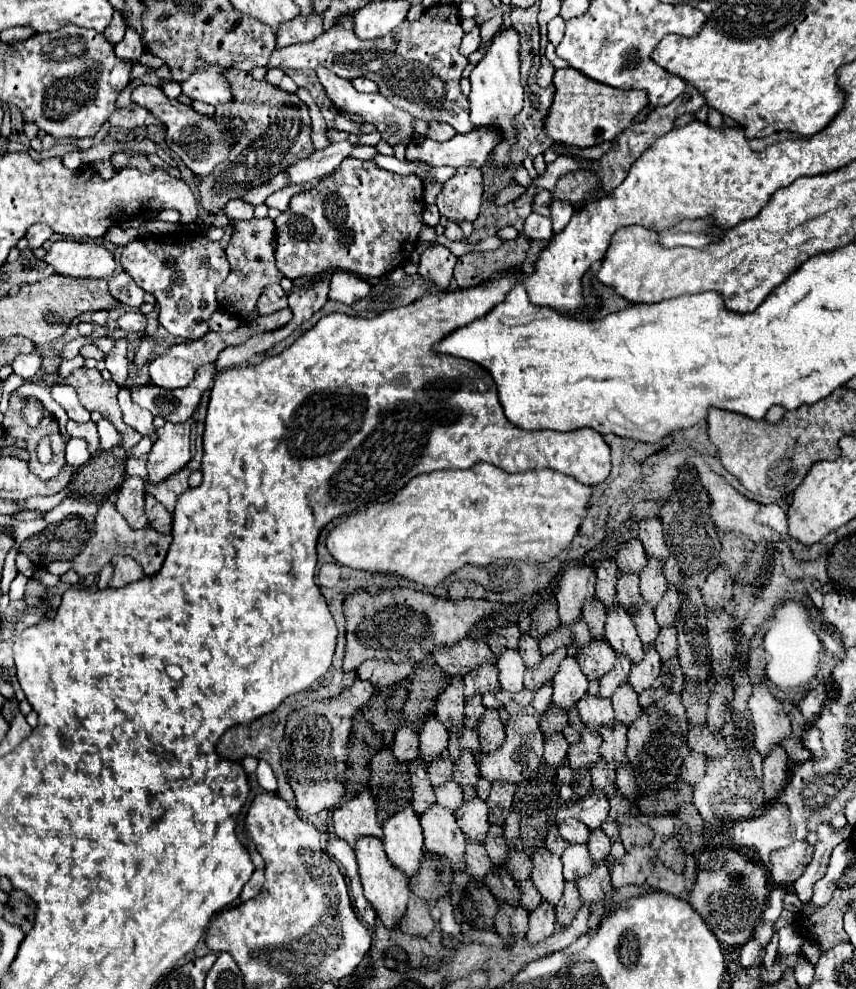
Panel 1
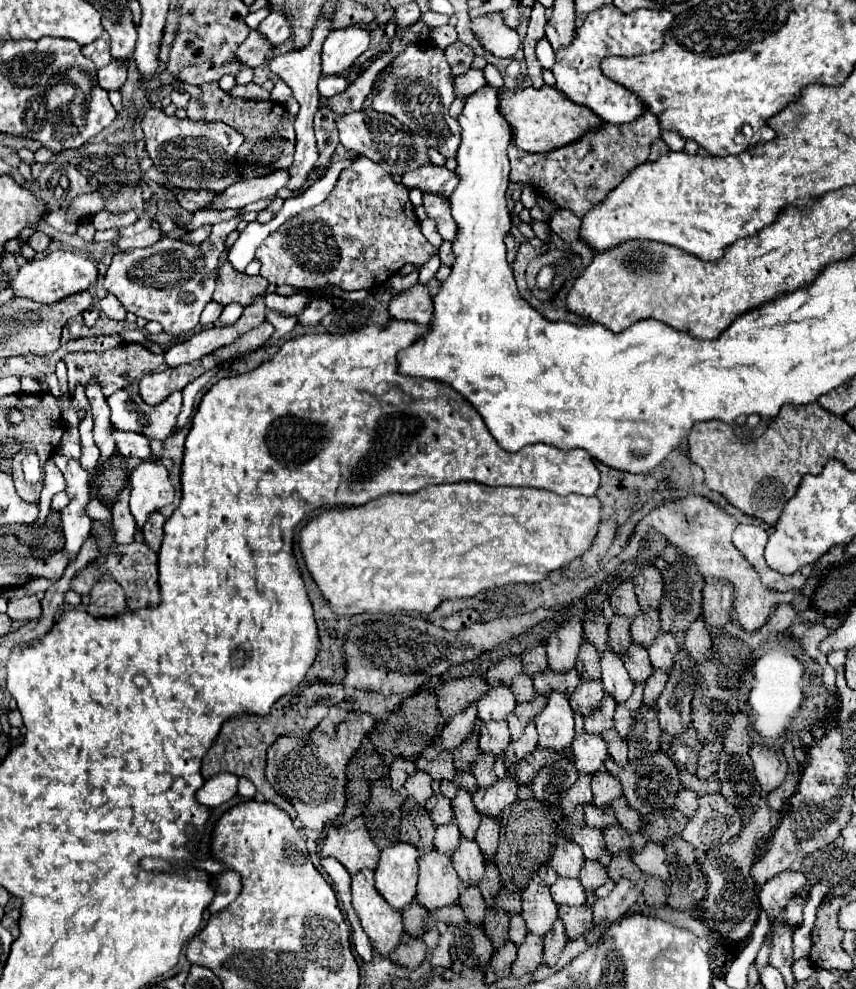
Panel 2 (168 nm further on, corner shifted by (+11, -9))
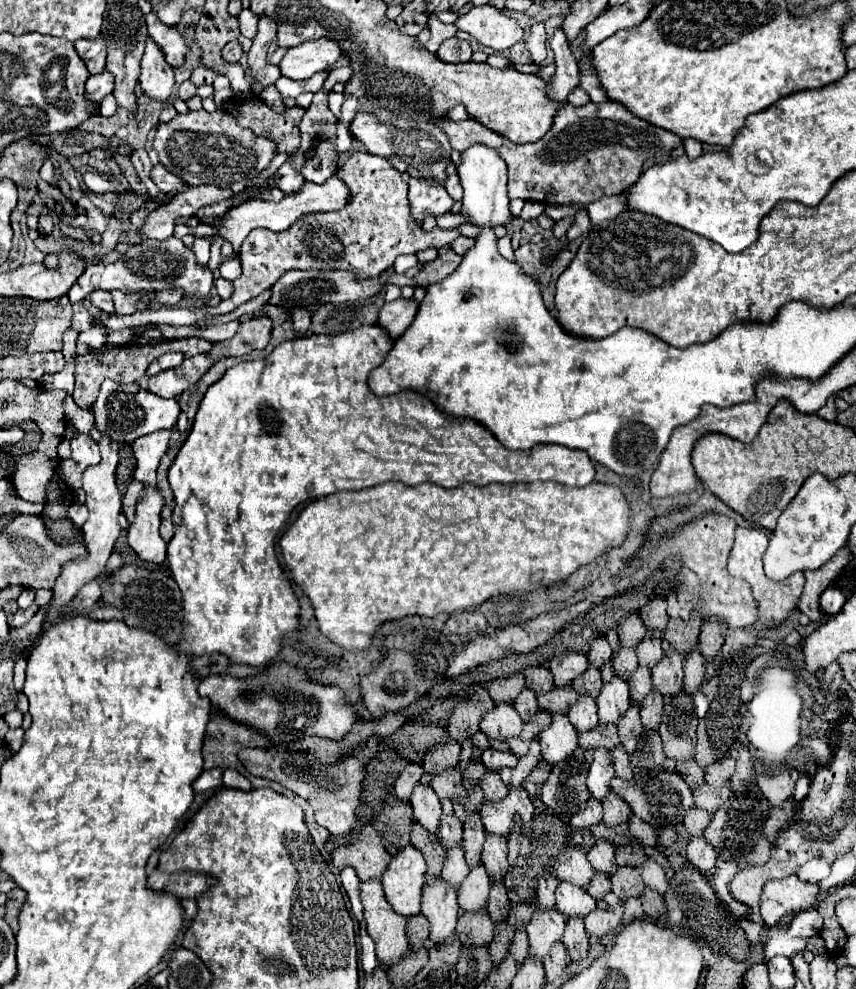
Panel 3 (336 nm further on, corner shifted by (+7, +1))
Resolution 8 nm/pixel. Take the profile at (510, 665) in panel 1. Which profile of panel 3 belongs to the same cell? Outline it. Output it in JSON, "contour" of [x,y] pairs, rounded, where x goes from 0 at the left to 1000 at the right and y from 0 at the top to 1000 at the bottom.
{"contour":[[[591,710],[579,712],[579,716],[568,720],[561,730],[561,738],[568,740],[570,746],[582,746],[582,748],[605,744],[610,734],[612,734],[612,730],[610,730],[607,722],[603,720],[603,716]]]}

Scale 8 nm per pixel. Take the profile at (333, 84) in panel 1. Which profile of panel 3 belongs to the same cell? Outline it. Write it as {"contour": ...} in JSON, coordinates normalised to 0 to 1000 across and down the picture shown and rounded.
{"contour":[[[423,113],[409,127],[416,142],[421,142],[428,152],[437,158],[451,160],[463,172],[477,174],[484,180],[507,180],[509,184],[519,186],[521,182],[521,166],[526,162],[526,146],[523,140],[502,123],[486,123],[486,121],[467,121],[463,119],[460,125],[449,125],[442,121],[439,115]]]}

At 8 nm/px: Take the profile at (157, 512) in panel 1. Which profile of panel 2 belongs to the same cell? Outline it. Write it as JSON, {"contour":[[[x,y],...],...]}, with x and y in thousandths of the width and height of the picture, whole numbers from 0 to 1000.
{"contour":[[[180,518],[178,524],[173,524],[173,528],[168,530],[168,544],[171,544],[171,550],[185,558],[187,556],[187,550],[189,550],[189,544],[192,544],[192,528],[194,524],[187,520],[187,518]]]}

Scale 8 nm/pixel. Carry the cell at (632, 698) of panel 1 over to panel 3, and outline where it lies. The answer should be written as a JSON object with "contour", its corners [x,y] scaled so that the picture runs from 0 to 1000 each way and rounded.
{"contour":[[[727,752],[720,754],[720,758],[715,760],[715,770],[717,770],[717,779],[720,779],[720,785],[729,787],[729,789],[736,789],[738,787],[738,777],[736,777],[736,764],[731,760],[731,756]]]}

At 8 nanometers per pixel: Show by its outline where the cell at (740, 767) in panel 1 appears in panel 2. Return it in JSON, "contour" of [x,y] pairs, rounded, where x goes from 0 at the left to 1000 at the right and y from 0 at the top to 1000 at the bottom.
{"contour":[[[829,803],[818,807],[818,817],[811,827],[804,829],[797,847],[813,859],[827,861],[843,855],[864,841],[864,823],[850,813],[843,803]]]}

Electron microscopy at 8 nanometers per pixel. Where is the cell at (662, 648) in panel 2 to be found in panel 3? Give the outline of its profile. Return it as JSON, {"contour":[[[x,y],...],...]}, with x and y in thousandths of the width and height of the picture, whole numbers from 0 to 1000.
{"contour":[[[783,657],[780,661],[773,663],[773,667],[762,675],[762,692],[764,698],[773,700],[773,704],[785,704],[785,700],[797,698],[797,677],[799,671],[799,661]]]}

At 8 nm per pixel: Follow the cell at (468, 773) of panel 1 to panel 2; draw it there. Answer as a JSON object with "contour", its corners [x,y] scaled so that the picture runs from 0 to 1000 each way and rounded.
{"contour":[[[535,799],[533,807],[528,809],[528,819],[533,825],[533,833],[537,837],[537,845],[554,849],[554,843],[561,835],[561,823],[551,813],[551,805],[544,799]]]}

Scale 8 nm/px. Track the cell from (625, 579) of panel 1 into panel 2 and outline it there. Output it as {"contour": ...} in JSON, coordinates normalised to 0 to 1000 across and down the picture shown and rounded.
{"contour":[[[717,623],[713,635],[710,635],[710,645],[713,645],[713,657],[720,661],[731,661],[736,657],[736,627],[729,623]]]}

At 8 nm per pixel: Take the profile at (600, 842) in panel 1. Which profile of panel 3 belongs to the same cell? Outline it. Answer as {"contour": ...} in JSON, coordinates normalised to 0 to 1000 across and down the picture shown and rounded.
{"contour":[[[694,882],[689,894],[687,894],[687,904],[696,910],[706,908],[706,904],[713,900],[713,888],[706,882]]]}

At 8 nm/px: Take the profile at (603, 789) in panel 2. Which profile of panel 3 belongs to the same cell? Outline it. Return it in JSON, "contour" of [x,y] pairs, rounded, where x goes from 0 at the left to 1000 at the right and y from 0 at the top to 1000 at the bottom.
{"contour":[[[710,801],[703,809],[703,815],[706,815],[706,833],[720,835],[720,833],[734,829],[736,817],[724,805],[720,805],[720,801]]]}

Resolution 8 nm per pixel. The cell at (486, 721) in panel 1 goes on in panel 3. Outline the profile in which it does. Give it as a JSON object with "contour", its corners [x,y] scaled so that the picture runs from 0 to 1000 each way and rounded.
{"contour":[[[568,779],[568,783],[561,787],[558,793],[570,809],[586,809],[593,803],[593,795],[586,791],[582,779]]]}

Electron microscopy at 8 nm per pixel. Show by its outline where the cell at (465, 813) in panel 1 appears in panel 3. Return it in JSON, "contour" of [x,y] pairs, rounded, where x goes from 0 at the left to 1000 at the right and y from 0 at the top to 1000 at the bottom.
{"contour":[[[556,874],[542,892],[535,898],[535,914],[544,922],[554,922],[561,918],[568,918],[570,912],[570,898],[572,898],[572,886],[565,878],[565,874]]]}

